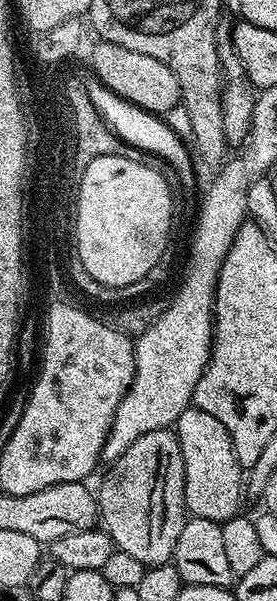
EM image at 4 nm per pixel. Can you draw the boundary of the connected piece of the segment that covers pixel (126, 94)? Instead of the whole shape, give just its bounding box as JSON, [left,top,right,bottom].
[91,42,181,117]

